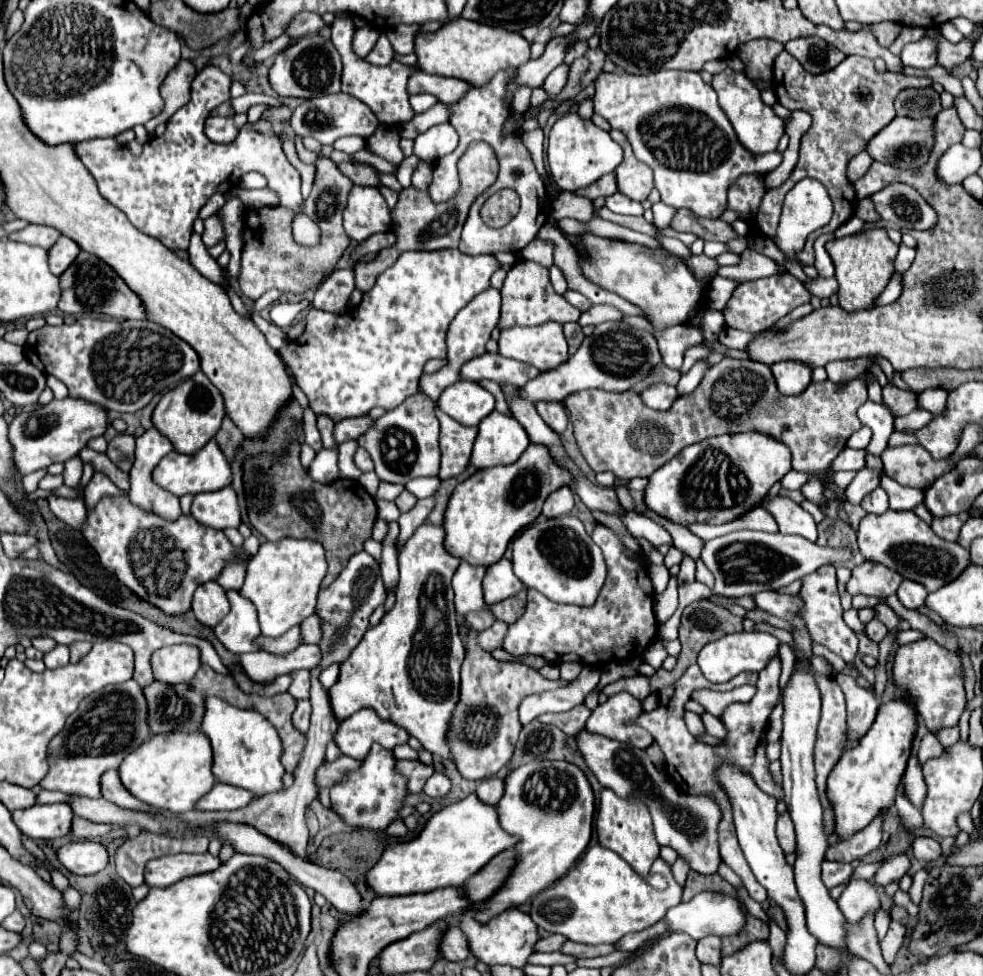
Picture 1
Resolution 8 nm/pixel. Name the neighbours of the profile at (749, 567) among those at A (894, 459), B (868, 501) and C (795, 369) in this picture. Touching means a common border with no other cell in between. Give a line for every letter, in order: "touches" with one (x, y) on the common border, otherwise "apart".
A: apart
B: apart
C: apart

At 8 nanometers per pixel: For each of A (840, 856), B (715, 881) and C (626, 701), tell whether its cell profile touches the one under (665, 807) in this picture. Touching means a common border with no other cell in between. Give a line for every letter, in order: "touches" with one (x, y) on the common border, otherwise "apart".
A: apart
B: touches (702, 874)
C: touches (614, 739)

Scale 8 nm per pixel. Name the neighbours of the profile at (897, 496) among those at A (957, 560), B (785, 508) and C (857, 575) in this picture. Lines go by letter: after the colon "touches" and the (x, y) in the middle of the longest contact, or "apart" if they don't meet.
A: touches (900, 510)
B: apart
C: apart

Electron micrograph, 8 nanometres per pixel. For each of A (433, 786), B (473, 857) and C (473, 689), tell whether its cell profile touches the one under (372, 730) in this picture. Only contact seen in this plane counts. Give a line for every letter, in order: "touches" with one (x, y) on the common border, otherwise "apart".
A: apart
B: apart
C: apart

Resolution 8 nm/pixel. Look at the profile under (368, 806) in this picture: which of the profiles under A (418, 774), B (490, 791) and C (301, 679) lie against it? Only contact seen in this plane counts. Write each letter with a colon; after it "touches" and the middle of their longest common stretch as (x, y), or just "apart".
A: touches (403, 775)
B: apart
C: apart

